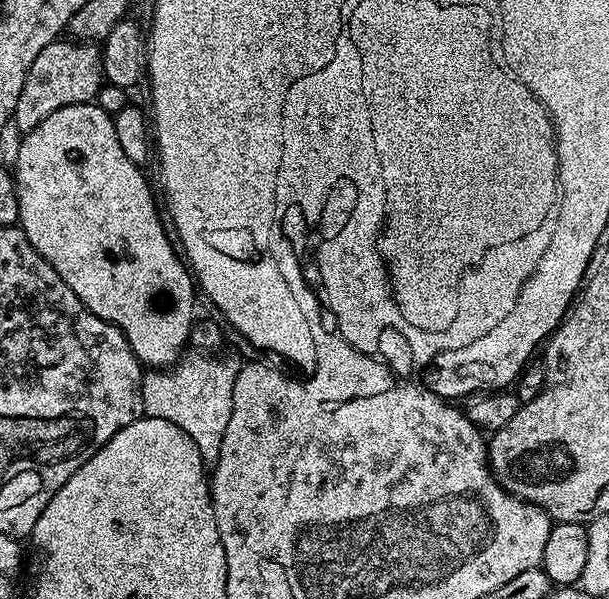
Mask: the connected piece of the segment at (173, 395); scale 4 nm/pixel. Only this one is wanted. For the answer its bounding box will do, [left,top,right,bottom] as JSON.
[141,351,242,467]

